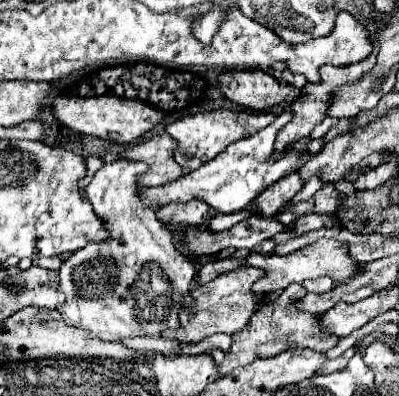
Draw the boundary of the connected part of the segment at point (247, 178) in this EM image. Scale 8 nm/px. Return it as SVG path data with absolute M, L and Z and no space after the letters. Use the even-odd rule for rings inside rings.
M286 108L276 120L274 124L270 124L268 128L260 130L258 134L244 138L242 142L234 142L234 146L228 146L222 154L218 154L214 160L206 162L204 166L200 166L198 170L188 172L184 178L176 180L176 182L168 182L166 186L158 186L158 188L148 188L148 190L140 190L140 196L146 204L150 206L166 206L170 202L188 202L192 198L200 198L204 200L210 208L218 210L218 212L238 212L244 210L258 194L262 194L266 188L270 188L274 182L278 182L280 178L296 172L298 168L302 168L308 158L308 144L310 144L310 136L290 144L282 158L272 160L274 154L274 142L276 142L276 134L282 130L282 126L286 126L290 120L294 118L294 112L290 108ZM146 192L146 198L144 198Z

